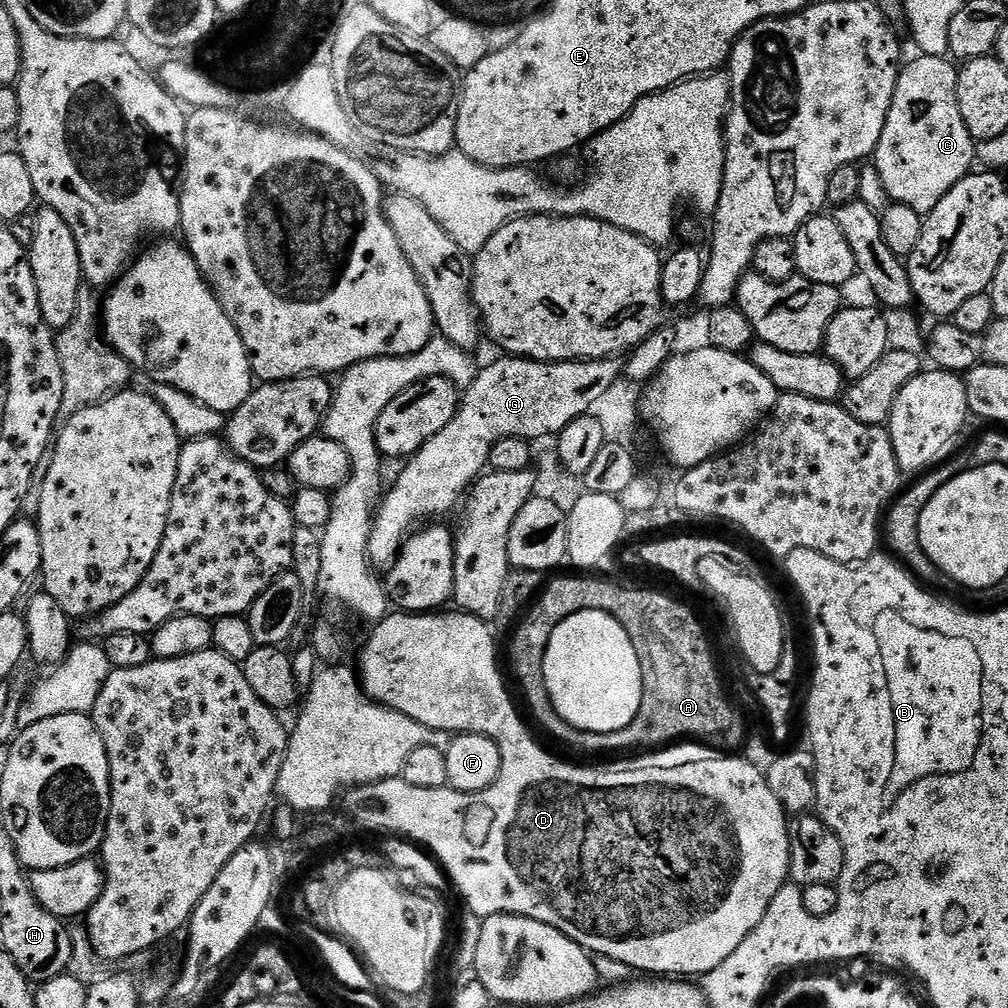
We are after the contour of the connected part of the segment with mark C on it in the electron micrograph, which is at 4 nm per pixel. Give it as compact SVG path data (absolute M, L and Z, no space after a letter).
M920 54L916 58L900 69L890 114L886 114L886 126L882 138L878 138L874 163L889 201L927 214L946 198L958 181L973 171L977 163L977 141L972 139L970 130L966 130L962 110L958 110L960 73L957 65L943 56Z

